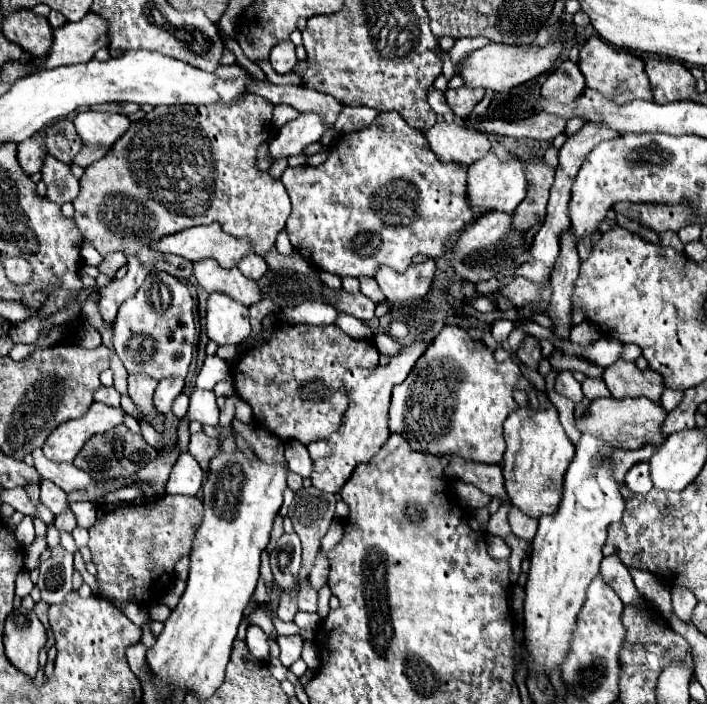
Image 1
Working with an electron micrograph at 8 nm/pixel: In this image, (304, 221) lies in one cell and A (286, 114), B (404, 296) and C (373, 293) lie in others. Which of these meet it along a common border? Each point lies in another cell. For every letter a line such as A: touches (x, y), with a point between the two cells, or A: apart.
A: apart
B: touches (392, 268)
C: touches (366, 276)

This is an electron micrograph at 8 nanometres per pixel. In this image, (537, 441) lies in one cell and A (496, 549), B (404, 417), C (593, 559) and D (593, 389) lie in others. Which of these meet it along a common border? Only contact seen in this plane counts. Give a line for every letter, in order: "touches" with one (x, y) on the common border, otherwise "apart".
A: apart
B: touches (504, 421)
C: touches (562, 485)
D: apart

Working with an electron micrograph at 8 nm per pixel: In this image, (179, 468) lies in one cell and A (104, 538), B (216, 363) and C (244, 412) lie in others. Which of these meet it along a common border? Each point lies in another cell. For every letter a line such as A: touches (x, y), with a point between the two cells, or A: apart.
A: touches (181, 494)
B: apart
C: apart

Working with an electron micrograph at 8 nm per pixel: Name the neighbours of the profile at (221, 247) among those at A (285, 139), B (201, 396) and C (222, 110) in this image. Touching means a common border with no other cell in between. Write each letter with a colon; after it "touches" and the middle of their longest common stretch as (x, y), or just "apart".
A: apart
B: apart
C: touches (200, 225)

